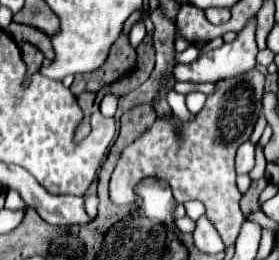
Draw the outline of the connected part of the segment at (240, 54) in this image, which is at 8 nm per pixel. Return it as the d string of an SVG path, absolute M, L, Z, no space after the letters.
M252 19L232 43L224 43L220 49L202 53L194 63L176 65L176 81L188 83L214 83L224 81L226 77L238 77L248 73L256 65L256 39L254 39L256 21Z

